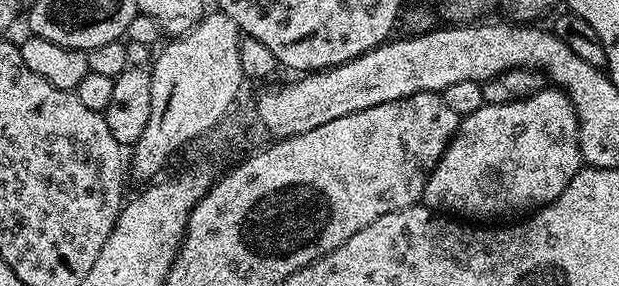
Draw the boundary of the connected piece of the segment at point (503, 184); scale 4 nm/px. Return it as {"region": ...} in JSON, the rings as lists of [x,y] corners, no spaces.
{"region":[[[546,87],[525,101],[506,105],[484,104],[479,107],[479,111],[461,118],[461,125],[457,128],[451,143],[445,148],[441,162],[433,168],[433,174],[427,179],[423,203],[434,211],[460,215],[465,219],[513,219],[518,215],[532,214],[552,203],[559,195],[563,195],[563,187],[567,187],[567,183],[575,179],[581,168],[583,162],[577,138],[577,116],[573,105],[560,89]]]}

